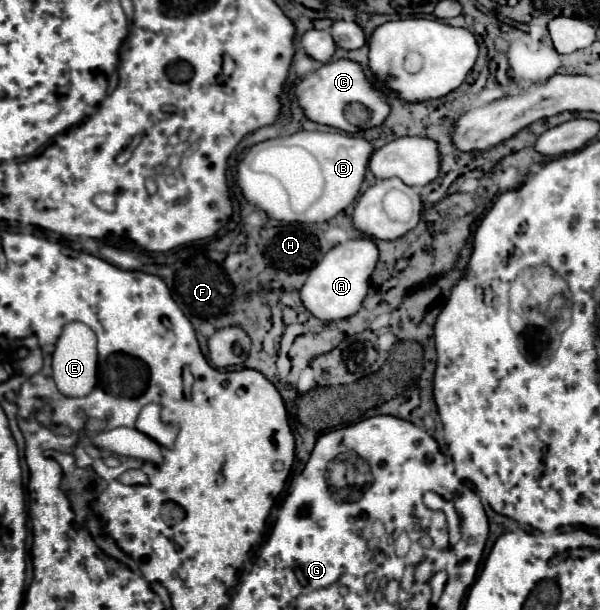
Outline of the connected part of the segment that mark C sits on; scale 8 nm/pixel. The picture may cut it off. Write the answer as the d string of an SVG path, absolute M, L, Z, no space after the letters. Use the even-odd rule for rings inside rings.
M350 59L326 63L320 69L316 69L314 73L310 73L304 81L300 81L296 85L296 97L298 97L300 107L304 109L304 113L310 121L330 125L334 129L342 129L348 133L356 133L356 131L366 129L366 127L378 127L390 115L390 105L388 105L384 93L366 77L364 69L356 61L350 61ZM350 103L362 103L370 111L370 119L366 125L356 127L346 119L344 109Z

